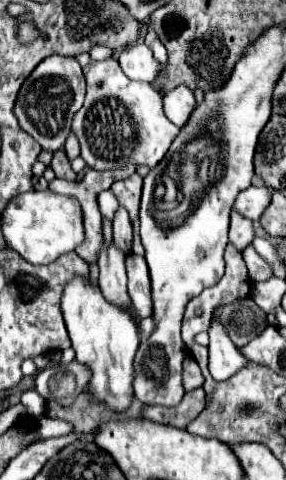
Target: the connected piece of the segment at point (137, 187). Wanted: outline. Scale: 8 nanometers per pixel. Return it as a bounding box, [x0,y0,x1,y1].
[110,173,144,255]

